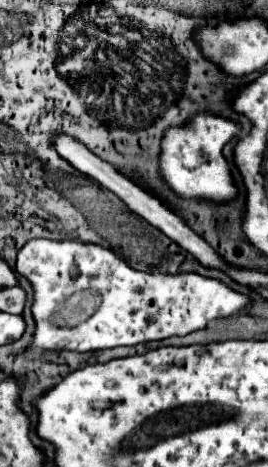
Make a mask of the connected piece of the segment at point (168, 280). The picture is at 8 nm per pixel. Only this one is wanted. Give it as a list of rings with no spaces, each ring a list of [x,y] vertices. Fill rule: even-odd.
[[[30,239],[20,251],[16,261],[16,271],[22,273],[26,279],[30,279],[34,289],[34,305],[32,313],[36,319],[36,333],[34,333],[34,345],[40,349],[52,349],[52,351],[94,351],[94,349],[110,349],[118,345],[138,345],[148,341],[166,339],[172,335],[188,335],[192,331],[204,329],[214,319],[232,317],[234,313],[240,313],[246,309],[252,299],[248,295],[242,295],[234,289],[230,289],[226,283],[202,277],[198,273],[186,271],[186,273],[140,273],[136,269],[130,269],[126,261],[122,261],[110,247],[102,245],[86,245],[78,239],[66,239],[66,241],[50,241],[50,239]],[[78,289],[98,289],[102,293],[102,305],[98,311],[90,317],[90,321],[82,321],[74,327],[60,327],[52,321],[54,311],[64,303],[66,297],[76,293]]]

